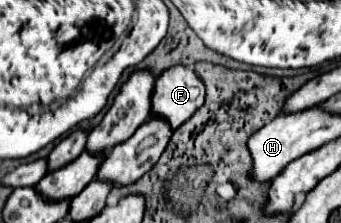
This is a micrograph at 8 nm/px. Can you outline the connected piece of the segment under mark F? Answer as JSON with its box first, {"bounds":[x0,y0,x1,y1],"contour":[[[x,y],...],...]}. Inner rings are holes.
{"bounds":[150,66,204,128],"contour":[[[174,66],[154,84],[150,96],[150,118],[162,116],[170,128],[182,126],[204,102],[204,86],[190,66]]]}

